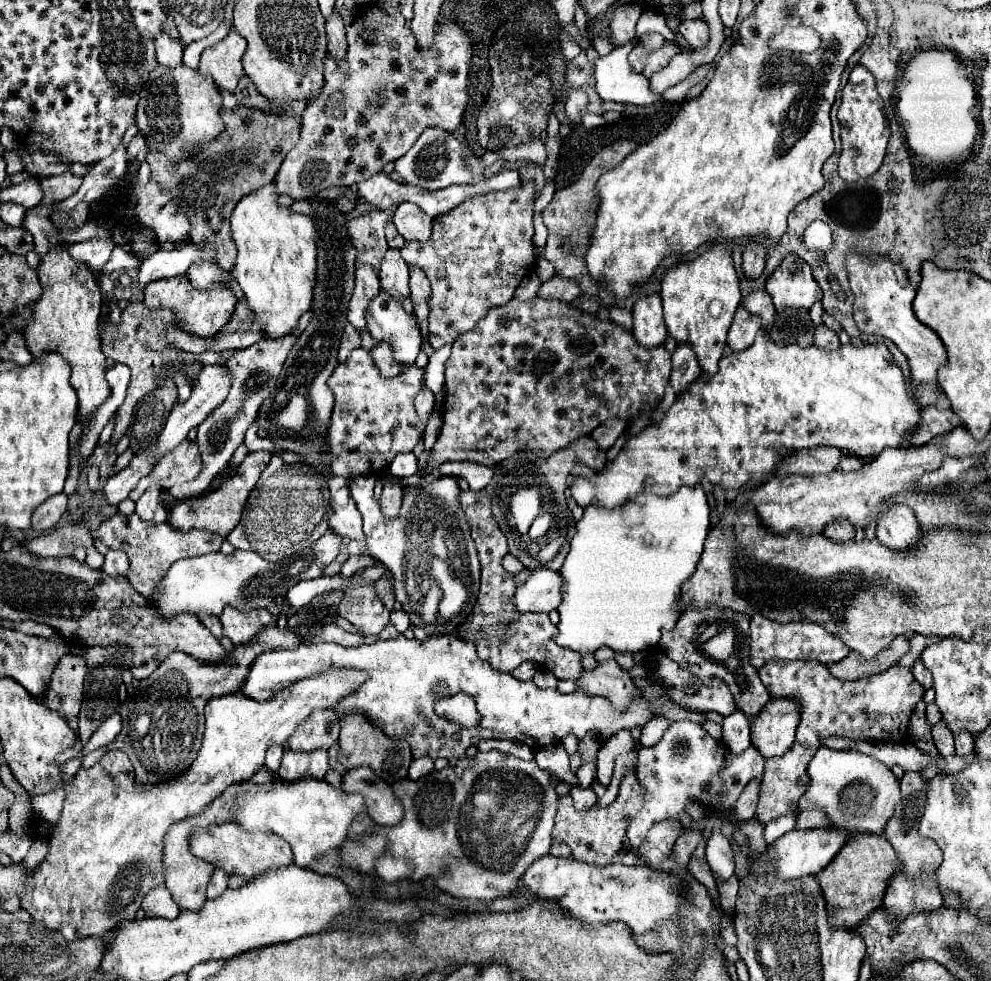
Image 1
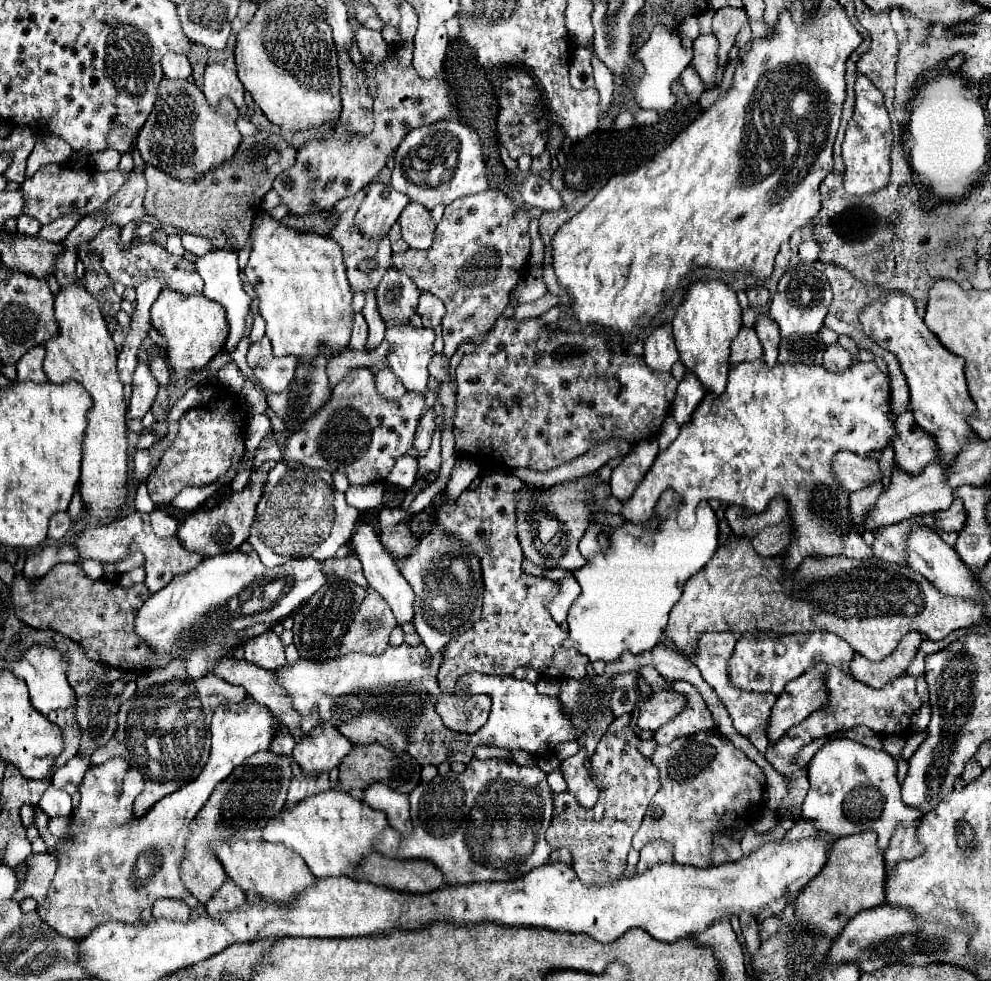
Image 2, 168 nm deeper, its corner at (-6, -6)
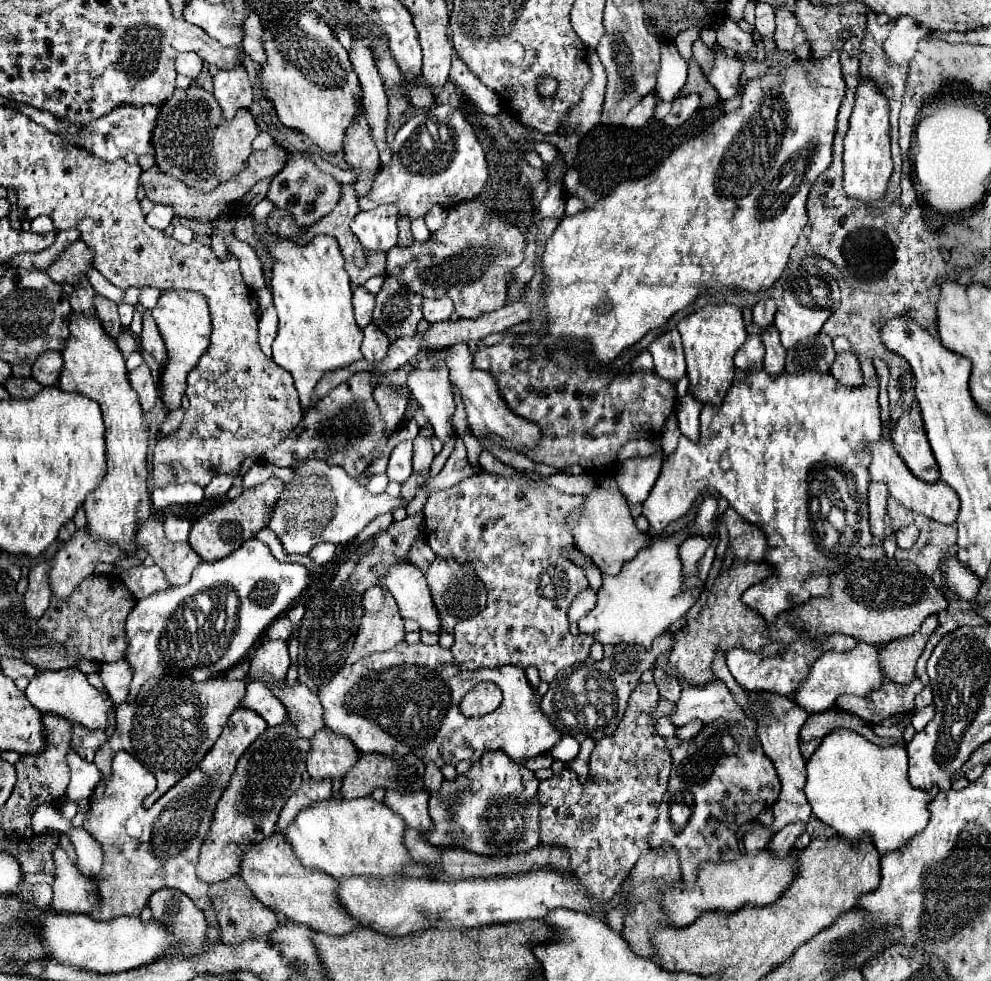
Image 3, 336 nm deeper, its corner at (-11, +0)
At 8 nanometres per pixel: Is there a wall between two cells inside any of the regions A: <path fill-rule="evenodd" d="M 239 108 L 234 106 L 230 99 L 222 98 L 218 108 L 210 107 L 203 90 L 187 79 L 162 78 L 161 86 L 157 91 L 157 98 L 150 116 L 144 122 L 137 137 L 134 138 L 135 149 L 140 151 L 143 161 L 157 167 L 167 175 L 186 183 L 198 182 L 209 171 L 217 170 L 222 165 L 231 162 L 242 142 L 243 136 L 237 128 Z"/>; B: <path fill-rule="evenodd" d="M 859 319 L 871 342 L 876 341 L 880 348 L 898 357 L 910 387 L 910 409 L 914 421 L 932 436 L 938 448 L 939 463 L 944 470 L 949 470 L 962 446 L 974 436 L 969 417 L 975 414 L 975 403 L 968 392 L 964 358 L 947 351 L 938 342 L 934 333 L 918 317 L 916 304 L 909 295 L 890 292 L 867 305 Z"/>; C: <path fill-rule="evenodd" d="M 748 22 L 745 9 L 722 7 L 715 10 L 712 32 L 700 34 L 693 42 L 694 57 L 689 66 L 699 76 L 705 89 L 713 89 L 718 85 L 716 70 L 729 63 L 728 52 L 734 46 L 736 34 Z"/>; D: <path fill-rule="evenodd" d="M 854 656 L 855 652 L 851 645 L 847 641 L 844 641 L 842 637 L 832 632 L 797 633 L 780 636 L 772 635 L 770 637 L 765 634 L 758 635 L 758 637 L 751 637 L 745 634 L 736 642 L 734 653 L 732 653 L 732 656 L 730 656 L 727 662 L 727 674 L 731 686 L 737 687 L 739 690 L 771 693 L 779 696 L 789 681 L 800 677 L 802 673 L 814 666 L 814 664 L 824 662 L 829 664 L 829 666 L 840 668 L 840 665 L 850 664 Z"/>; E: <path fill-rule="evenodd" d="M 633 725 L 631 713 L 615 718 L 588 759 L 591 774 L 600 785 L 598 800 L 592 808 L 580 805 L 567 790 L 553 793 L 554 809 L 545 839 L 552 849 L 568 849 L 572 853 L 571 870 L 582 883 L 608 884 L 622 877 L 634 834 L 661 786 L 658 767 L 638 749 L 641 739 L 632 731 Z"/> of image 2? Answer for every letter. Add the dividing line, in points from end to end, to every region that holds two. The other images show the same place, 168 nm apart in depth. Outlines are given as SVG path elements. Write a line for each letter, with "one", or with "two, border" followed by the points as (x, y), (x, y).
A: one
B: one
C: two, border (711, 33), (718, 41), (719, 65)
D: one
E: one

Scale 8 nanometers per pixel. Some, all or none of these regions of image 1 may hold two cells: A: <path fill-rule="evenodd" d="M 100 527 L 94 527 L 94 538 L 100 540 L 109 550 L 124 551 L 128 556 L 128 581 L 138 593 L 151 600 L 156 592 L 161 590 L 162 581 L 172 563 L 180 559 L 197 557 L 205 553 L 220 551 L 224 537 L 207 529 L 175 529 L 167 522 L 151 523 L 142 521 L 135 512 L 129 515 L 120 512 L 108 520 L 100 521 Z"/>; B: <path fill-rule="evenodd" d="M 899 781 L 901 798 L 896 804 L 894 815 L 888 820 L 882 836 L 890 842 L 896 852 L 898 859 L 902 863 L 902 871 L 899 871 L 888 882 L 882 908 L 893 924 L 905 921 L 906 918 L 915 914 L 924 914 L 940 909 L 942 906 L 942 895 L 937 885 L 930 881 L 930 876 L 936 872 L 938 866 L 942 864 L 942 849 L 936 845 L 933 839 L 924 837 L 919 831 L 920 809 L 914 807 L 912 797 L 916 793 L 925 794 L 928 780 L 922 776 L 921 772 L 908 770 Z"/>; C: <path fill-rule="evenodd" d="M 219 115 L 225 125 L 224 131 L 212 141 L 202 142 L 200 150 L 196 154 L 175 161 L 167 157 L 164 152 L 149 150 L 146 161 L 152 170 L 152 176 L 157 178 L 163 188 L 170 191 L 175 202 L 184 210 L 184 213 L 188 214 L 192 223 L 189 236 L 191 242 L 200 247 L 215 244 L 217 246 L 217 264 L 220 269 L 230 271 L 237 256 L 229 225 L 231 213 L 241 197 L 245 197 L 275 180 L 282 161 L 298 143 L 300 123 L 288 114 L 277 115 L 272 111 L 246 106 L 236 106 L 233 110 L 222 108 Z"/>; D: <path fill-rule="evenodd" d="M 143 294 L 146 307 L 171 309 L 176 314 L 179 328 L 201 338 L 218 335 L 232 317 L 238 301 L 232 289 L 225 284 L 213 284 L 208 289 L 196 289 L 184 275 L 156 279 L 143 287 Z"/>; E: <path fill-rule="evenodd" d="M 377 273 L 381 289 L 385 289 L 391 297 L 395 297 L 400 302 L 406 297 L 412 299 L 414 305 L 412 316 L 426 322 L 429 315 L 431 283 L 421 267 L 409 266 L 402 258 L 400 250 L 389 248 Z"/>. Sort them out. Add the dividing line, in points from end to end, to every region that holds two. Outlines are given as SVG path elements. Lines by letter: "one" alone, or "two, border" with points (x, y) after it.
A: one
B: one
C: one
D: one
E: two, border (409, 266), (408, 281), (409, 296)

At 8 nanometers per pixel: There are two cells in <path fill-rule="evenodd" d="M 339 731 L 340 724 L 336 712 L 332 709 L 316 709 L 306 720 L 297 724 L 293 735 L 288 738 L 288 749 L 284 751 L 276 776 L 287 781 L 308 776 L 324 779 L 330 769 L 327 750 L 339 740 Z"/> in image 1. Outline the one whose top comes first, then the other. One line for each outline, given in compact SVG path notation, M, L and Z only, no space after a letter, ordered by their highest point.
M316 709L296 726L288 738L288 748L295 751L329 749L339 740L340 724L338 714L332 709Z
M288 748L284 751L276 776L287 781L308 776L322 780L330 769L328 759L327 749L295 751Z

